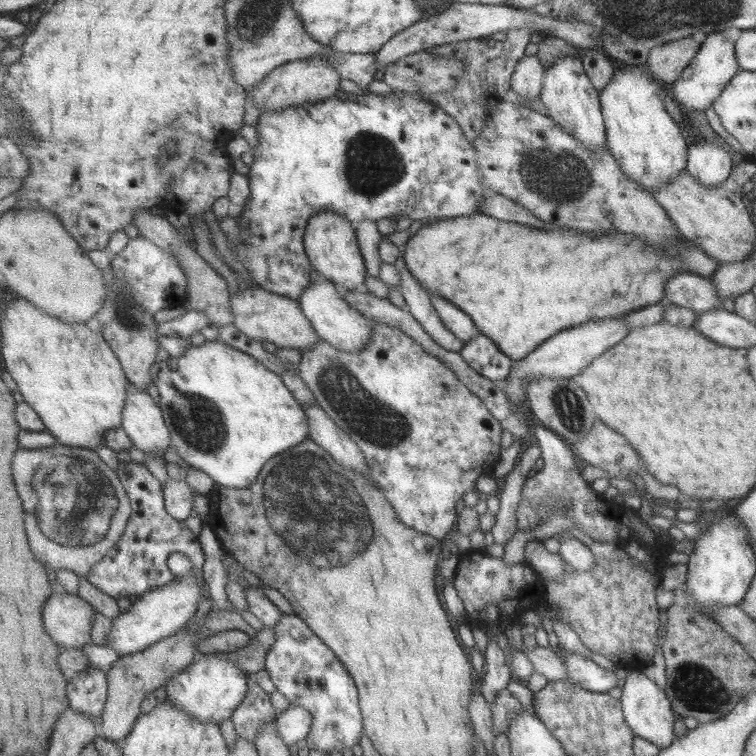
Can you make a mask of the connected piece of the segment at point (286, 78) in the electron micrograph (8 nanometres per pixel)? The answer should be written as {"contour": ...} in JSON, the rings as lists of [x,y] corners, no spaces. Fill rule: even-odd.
{"contour":[[[310,58],[286,64],[269,76],[269,78],[250,92],[262,112],[280,111],[296,105],[316,104],[335,97],[342,91],[342,74],[330,64],[330,58]]]}

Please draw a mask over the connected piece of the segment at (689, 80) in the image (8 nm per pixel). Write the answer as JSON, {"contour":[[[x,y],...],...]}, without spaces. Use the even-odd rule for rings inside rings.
{"contour":[[[720,31],[710,33],[701,43],[700,50],[694,59],[686,66],[682,77],[678,78],[669,88],[674,91],[674,98],[680,103],[682,110],[704,111],[714,103],[723,89],[734,79],[741,70],[737,60],[736,45],[732,38],[726,38]]]}

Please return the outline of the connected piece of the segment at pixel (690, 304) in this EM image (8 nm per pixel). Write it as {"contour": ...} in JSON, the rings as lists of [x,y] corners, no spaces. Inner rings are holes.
{"contour":[[[678,272],[664,284],[664,300],[697,313],[720,309],[712,279],[690,272]]]}

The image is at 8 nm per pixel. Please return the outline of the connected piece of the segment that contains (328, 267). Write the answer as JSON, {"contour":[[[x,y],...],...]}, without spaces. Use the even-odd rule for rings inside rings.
{"contour":[[[334,211],[318,212],[310,221],[304,242],[312,264],[323,280],[334,281],[341,289],[364,289],[369,277],[368,265],[362,253],[358,231],[350,219]]]}

